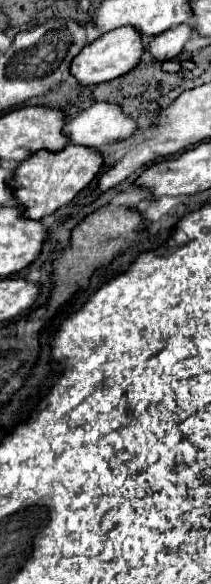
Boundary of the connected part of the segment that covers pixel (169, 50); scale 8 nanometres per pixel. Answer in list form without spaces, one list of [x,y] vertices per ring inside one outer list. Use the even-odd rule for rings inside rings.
[[[182,23],[174,29],[168,29],[162,35],[156,35],[148,43],[148,53],[152,53],[152,57],[158,59],[158,61],[174,59],[176,55],[182,53],[184,45],[192,39],[192,35],[194,35],[194,27],[188,25],[188,23]]]

